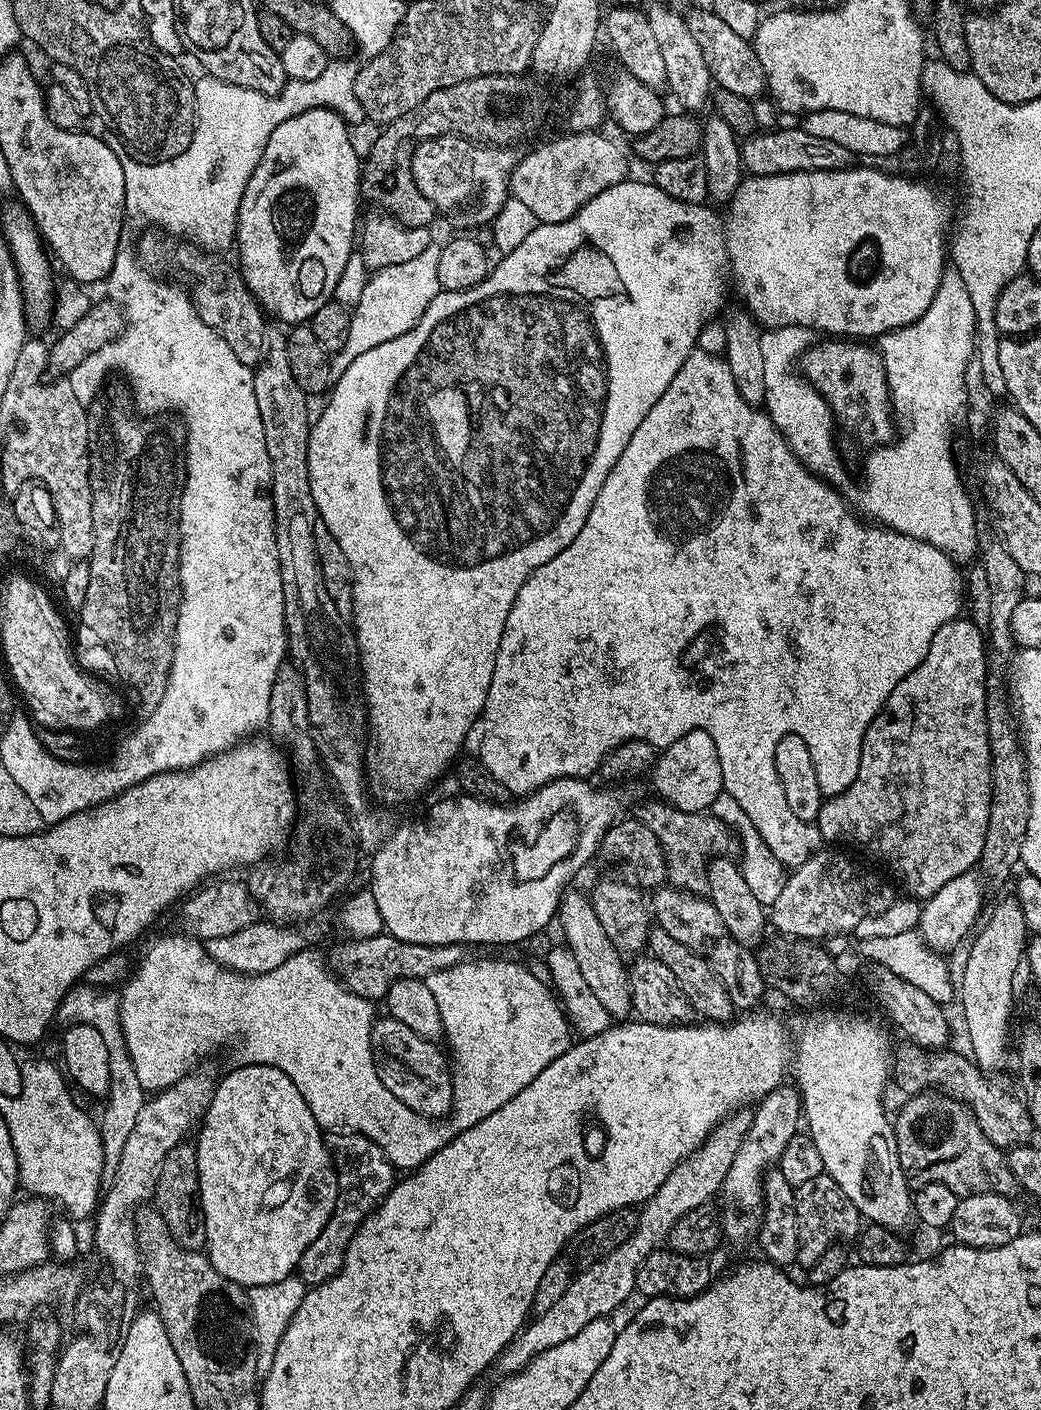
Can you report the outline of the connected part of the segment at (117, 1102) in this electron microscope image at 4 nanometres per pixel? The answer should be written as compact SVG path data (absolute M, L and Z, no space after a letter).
M87 984L78 986L64 996L56 1011L56 1020L63 1027L74 1025L94 1027L94 1030L98 1030L105 1039L106 1050L109 1051L110 1090L106 1097L108 1106L98 1124L103 1142L103 1174L100 1179L100 1190L105 1194L108 1193L117 1176L122 1152L146 1099L144 1084L139 1081L138 1074L134 1071L134 1064L129 1058L129 1051L126 1050L127 1037L122 1034L119 993L105 987L94 988Z

